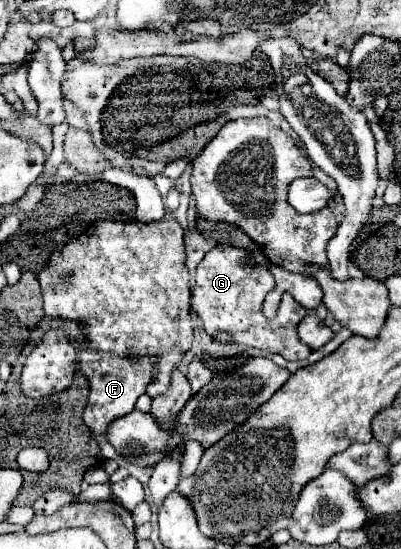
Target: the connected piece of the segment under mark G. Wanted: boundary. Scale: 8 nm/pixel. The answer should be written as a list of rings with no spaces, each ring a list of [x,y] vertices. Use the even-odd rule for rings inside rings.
[[[217,245],[199,263],[195,289],[191,291],[191,309],[203,319],[205,331],[217,337],[219,341],[245,343],[249,347],[277,353],[287,361],[309,357],[311,349],[299,341],[295,331],[297,323],[305,317],[305,309],[289,293],[283,293],[277,317],[265,319],[261,313],[261,303],[265,295],[275,287],[273,275],[269,273],[269,269],[261,269],[261,267],[255,269],[253,275],[247,275],[241,269],[243,259],[245,259],[243,249]]]

